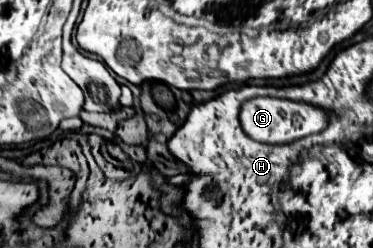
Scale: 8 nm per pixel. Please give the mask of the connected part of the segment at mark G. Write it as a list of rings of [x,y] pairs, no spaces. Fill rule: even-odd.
[[[270,96],[250,98],[240,108],[240,124],[246,136],[250,136],[256,142],[268,142],[268,144],[288,144],[304,136],[318,134],[328,128],[332,116],[334,116],[332,110],[326,110],[308,102],[270,98]]]

